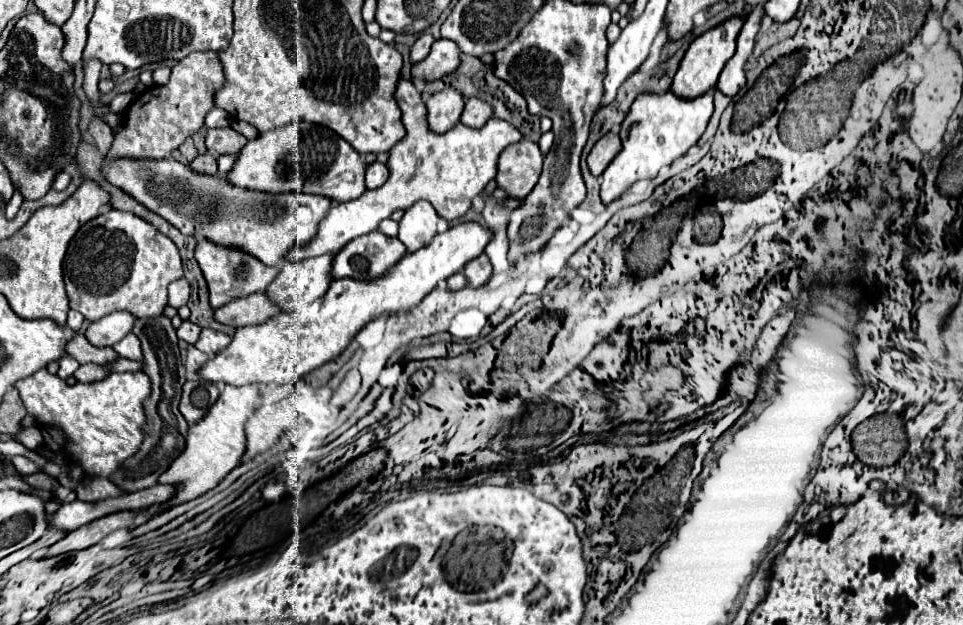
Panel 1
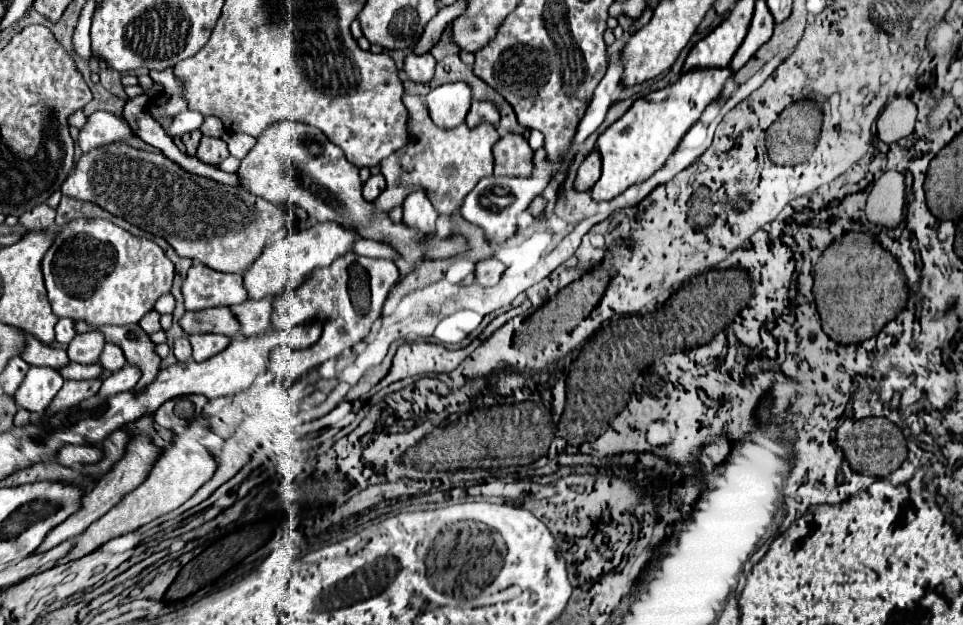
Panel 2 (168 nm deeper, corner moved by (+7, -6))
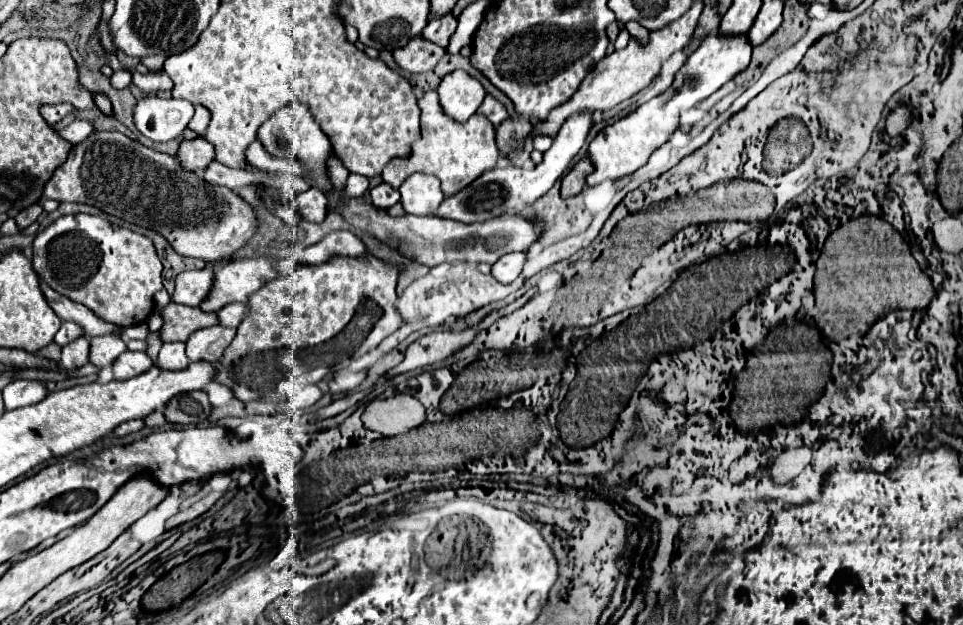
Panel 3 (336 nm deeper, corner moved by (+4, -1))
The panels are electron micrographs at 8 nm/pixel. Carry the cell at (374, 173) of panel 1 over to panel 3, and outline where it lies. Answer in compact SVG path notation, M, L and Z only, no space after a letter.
M379 183L377 187L373 187L369 195L371 195L371 203L379 209L389 209L399 201L399 191L393 191L393 187L389 187L387 183Z

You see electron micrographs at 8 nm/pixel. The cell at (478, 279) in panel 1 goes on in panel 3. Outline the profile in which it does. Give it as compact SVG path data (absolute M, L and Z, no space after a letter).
M507 253L491 265L491 275L499 283L511 283L519 277L525 263L525 253Z

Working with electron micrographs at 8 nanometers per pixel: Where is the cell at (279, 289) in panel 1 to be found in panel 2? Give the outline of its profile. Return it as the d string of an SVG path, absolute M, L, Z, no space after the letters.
M274 296L262 298L258 302L242 302L230 310L234 310L234 316L238 318L240 324L240 334L242 336L254 336L262 334L270 326L270 312L272 312Z

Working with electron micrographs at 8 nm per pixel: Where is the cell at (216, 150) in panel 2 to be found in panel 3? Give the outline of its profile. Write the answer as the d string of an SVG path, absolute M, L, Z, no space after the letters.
M197 137L193 141L183 141L179 147L179 153L177 153L177 159L181 165L185 165L185 169L203 173L207 169L207 165L215 159L215 147L205 137Z

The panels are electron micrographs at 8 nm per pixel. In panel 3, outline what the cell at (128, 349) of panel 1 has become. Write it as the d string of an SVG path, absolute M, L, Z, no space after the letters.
M103 335L103 337L93 337L91 339L91 363L97 365L97 367L113 365L113 361L123 351L127 351L127 345L119 337Z

